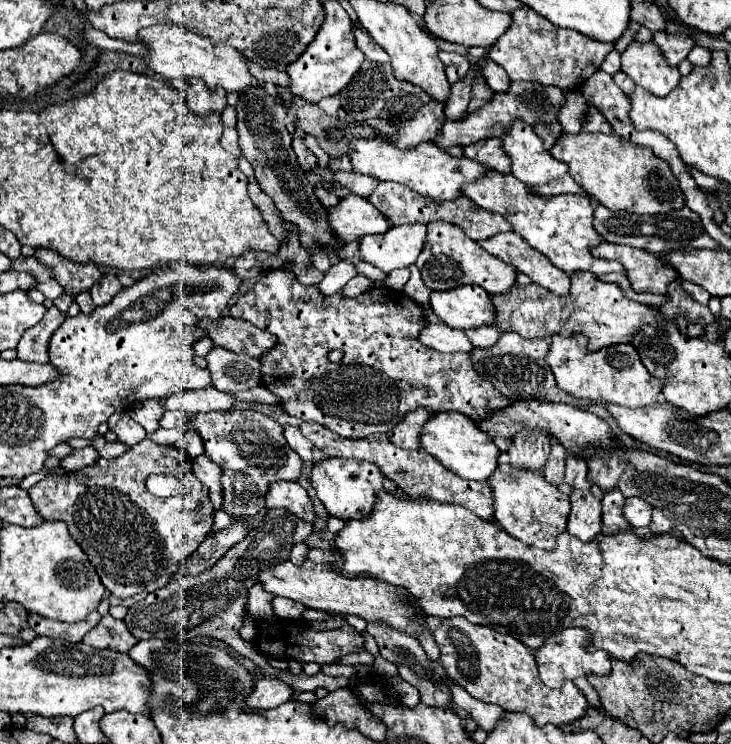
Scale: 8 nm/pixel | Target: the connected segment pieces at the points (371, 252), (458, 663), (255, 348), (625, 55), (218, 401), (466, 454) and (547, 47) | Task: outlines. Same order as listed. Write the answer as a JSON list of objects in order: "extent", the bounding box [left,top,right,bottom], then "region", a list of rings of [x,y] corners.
[{"extent":[359,224,427,272],"region":[[[425,224],[393,226],[385,234],[365,236],[359,242],[359,254],[365,262],[383,272],[395,268],[409,268],[415,264],[427,236]]]},{"extent":[433,616,587,726],"region":[[[453,616],[441,620],[433,630],[433,640],[441,650],[439,662],[447,676],[477,700],[497,704],[509,712],[523,712],[531,716],[537,726],[561,726],[587,712],[587,700],[581,690],[569,680],[565,680],[559,690],[547,688],[539,680],[533,652],[509,634],[499,634],[493,628],[471,624],[463,616]]]},{"extent":[199,316,277,358],"region":[[[231,316],[217,320],[201,320],[199,326],[207,332],[215,346],[253,358],[259,358],[277,342],[277,336],[253,326],[247,320],[235,320]]]},{"extent":[621,42,681,96],"region":[[[631,42],[625,52],[621,52],[623,72],[633,78],[637,86],[653,92],[655,96],[667,96],[677,88],[681,74],[677,68],[669,66],[653,42]]]},{"extent":[159,386,241,414],"region":[[[213,386],[203,390],[179,392],[177,396],[167,396],[167,398],[161,398],[159,402],[163,404],[165,410],[187,410],[191,414],[211,412],[211,410],[231,410],[241,404],[241,400],[235,400]]]},{"extent":[421,412,501,482],"region":[[[435,412],[423,426],[421,448],[457,476],[479,482],[487,480],[493,474],[501,454],[501,450],[493,444],[493,440],[477,424],[473,424],[471,418],[459,412]]]},{"extent":[489,6,613,92],"region":[[[525,6],[511,12],[511,20],[513,24],[491,46],[489,56],[493,62],[505,68],[513,82],[539,82],[543,86],[555,86],[569,92],[579,86],[579,78],[585,82],[589,76],[593,76],[605,56],[613,50],[613,44],[589,40],[589,36],[581,36],[577,30],[559,28]]]}]

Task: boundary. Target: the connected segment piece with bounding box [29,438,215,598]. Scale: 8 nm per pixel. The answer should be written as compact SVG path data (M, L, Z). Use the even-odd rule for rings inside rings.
M147 438L119 458L99 458L87 468L45 476L29 494L43 520L63 520L69 526L103 586L117 598L163 588L211 532L215 512L207 486L193 474L191 458L177 446L155 444ZM155 472L179 478L181 492L171 498L149 494L145 480Z

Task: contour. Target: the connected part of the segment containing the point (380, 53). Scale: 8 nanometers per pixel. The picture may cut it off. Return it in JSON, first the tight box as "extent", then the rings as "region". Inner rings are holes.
{"extent":[353,22,389,64],"region":[[[353,22],[353,34],[355,34],[355,44],[357,44],[357,48],[359,48],[369,60],[389,64],[387,52],[385,52],[379,44],[375,44],[375,42],[371,40],[371,36],[367,36],[367,32],[363,32],[363,30],[359,28],[357,22]]]}

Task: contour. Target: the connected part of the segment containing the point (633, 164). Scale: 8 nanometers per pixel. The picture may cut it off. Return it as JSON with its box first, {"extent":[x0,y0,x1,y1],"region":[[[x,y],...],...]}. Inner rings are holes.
{"extent":[549,132,685,214],"region":[[[563,132],[557,138],[557,144],[549,150],[553,158],[565,162],[569,166],[569,174],[577,180],[577,184],[589,192],[599,204],[609,210],[627,210],[635,214],[659,214],[671,212],[685,206],[683,192],[669,170],[665,160],[657,158],[651,148],[629,142],[617,134],[603,132],[579,132],[569,134]]]}

